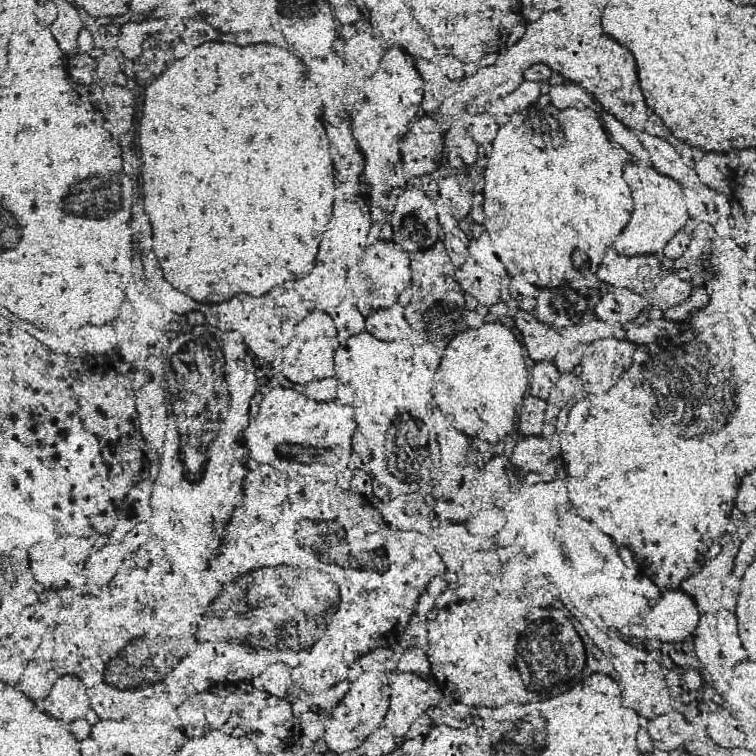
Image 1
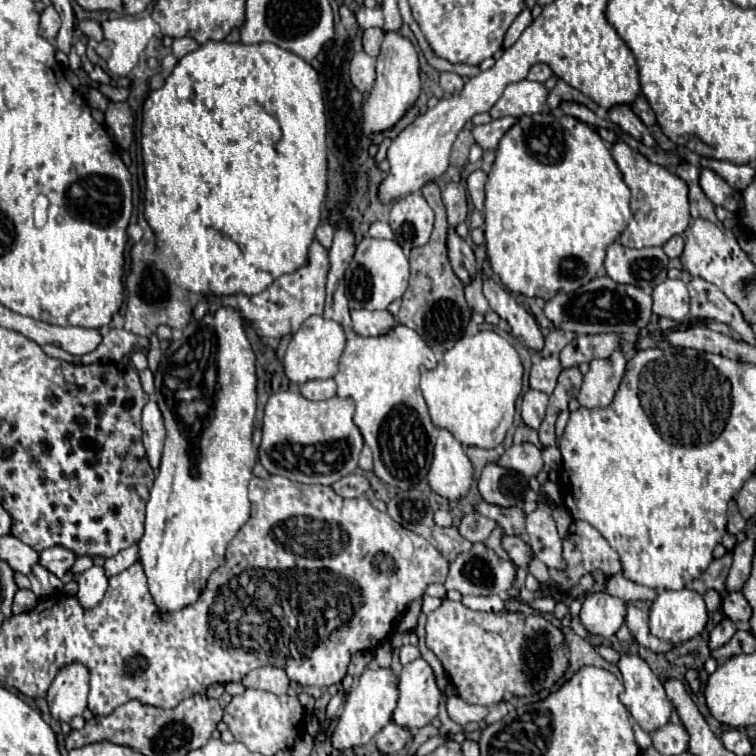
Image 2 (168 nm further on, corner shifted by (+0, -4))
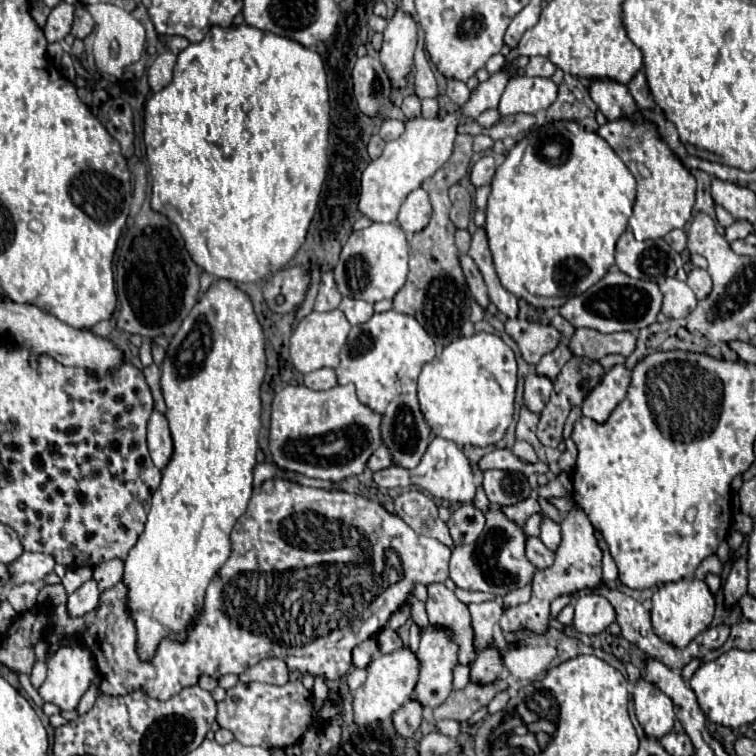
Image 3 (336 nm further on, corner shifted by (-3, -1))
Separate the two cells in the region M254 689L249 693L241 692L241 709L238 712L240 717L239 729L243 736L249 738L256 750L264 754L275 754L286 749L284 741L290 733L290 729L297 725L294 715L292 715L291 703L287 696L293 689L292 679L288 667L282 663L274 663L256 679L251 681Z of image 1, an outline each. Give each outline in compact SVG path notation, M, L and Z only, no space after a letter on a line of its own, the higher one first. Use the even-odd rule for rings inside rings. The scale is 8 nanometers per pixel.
M282 663L269 665L251 684L258 691L266 691L276 697L287 697L293 689L289 669Z
M256 688L250 693L241 692L240 694L241 709L238 717L240 717L239 729L242 730L243 736L249 738L249 741L260 753L273 755L275 752L286 749L284 741L294 724L297 725L287 697L276 697L266 691L258 691Z

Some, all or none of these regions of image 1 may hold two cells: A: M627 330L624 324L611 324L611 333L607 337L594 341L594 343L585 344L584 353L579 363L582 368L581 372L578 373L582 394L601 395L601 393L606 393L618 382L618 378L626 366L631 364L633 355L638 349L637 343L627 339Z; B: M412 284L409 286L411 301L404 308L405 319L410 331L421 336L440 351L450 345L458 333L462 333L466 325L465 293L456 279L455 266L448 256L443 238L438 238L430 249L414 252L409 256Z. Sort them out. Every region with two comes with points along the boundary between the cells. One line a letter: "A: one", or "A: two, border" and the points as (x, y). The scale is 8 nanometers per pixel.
A: one
B: one

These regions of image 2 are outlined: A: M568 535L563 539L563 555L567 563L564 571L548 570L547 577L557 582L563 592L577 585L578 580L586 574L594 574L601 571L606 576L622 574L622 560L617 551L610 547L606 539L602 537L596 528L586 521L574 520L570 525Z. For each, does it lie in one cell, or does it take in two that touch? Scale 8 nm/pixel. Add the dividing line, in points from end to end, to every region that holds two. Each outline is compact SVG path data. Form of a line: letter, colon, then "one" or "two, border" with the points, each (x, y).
A: one

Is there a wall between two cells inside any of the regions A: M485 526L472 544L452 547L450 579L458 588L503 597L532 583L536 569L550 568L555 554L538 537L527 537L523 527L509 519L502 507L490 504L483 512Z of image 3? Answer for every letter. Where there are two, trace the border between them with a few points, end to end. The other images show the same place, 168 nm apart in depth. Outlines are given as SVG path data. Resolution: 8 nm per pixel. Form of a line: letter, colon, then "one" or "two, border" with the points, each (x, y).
A: two, border (527, 537), (525, 541), (525, 555), (535, 569)

